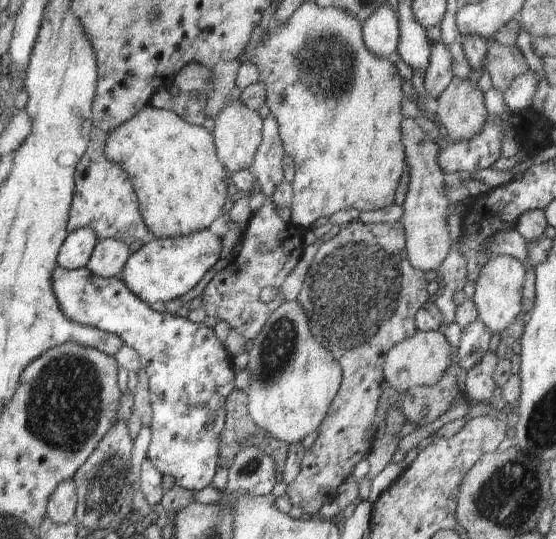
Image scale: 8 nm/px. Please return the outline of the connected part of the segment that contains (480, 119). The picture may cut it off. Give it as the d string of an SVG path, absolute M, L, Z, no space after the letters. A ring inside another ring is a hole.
M456 76L451 79L448 87L437 97L433 106L440 121L440 128L455 141L467 140L478 135L484 127L485 117L489 112L486 109L483 93L478 88L478 84L468 78L462 79Z

